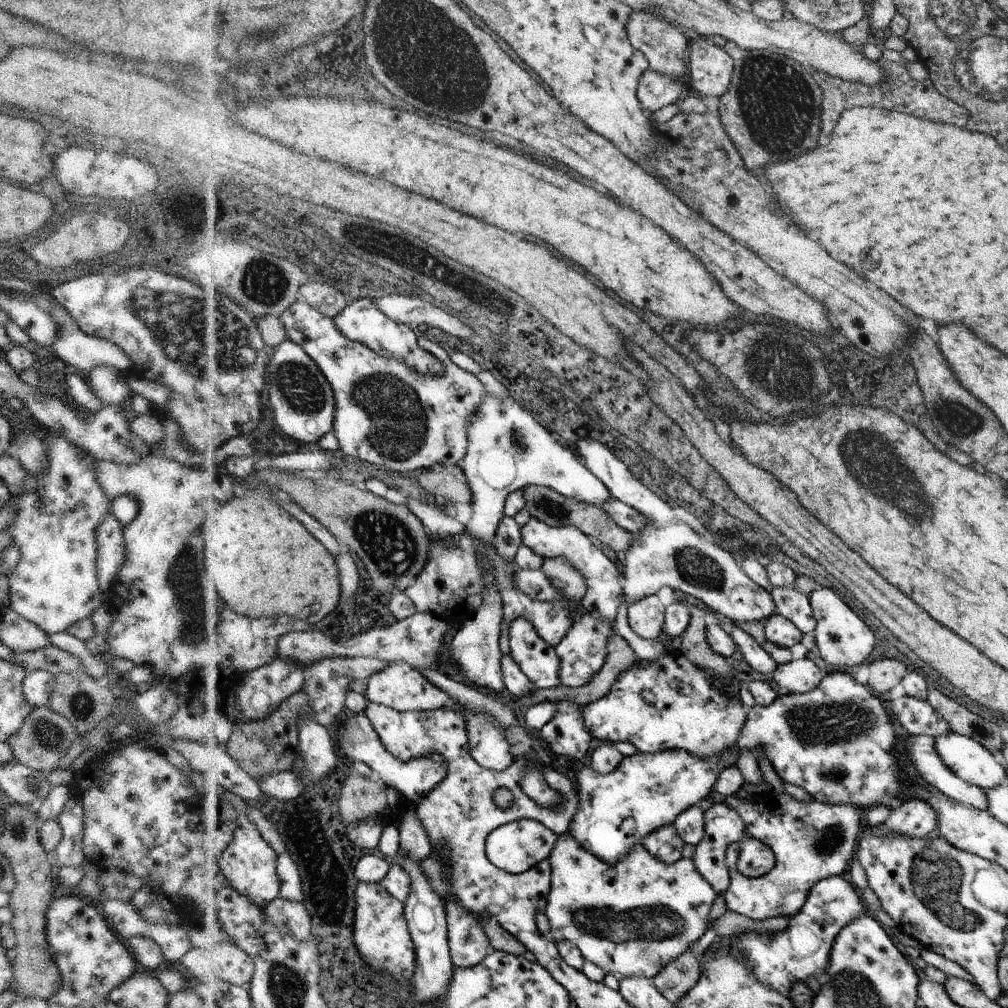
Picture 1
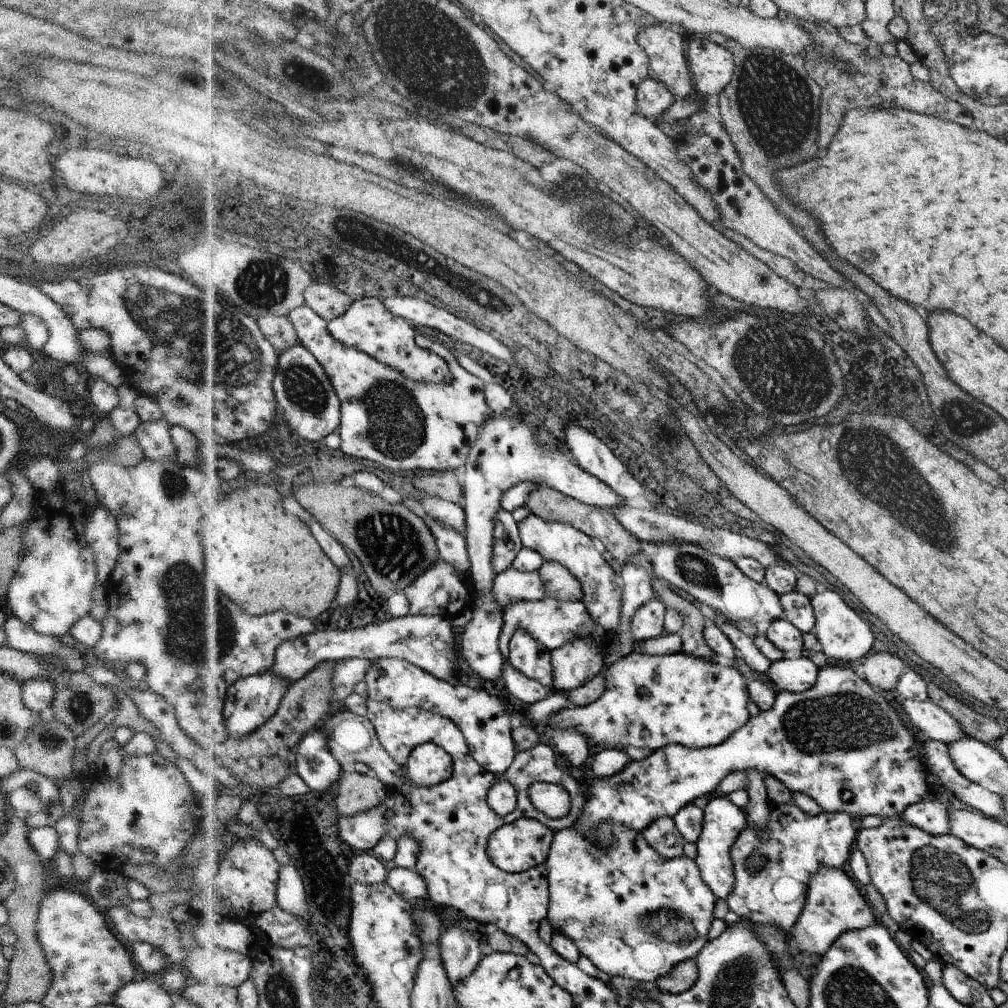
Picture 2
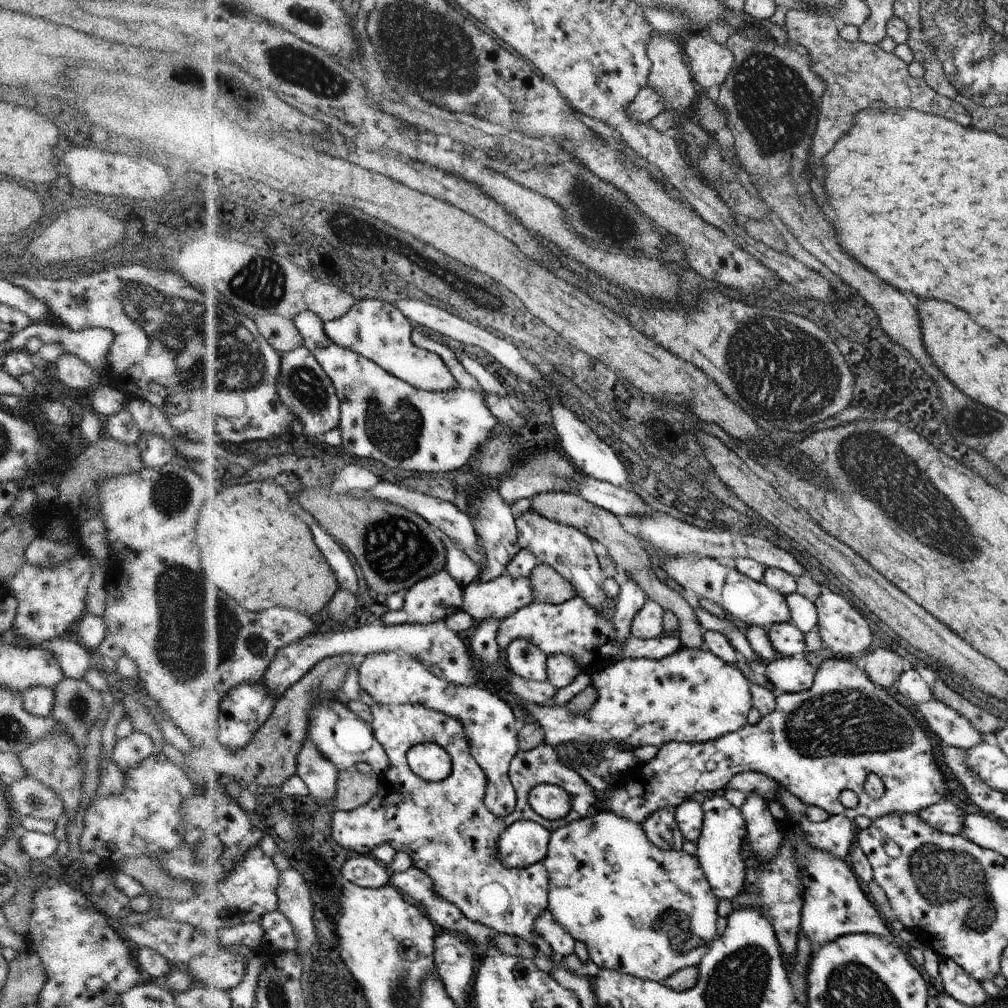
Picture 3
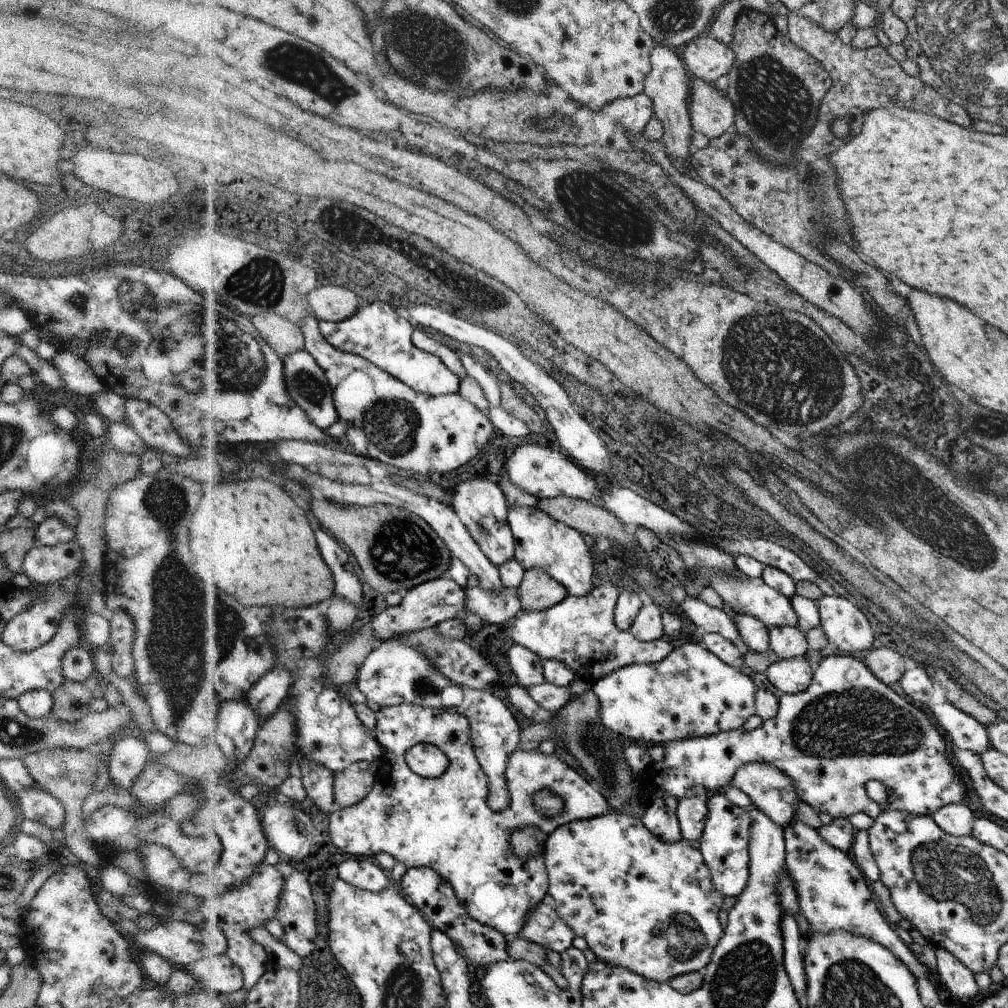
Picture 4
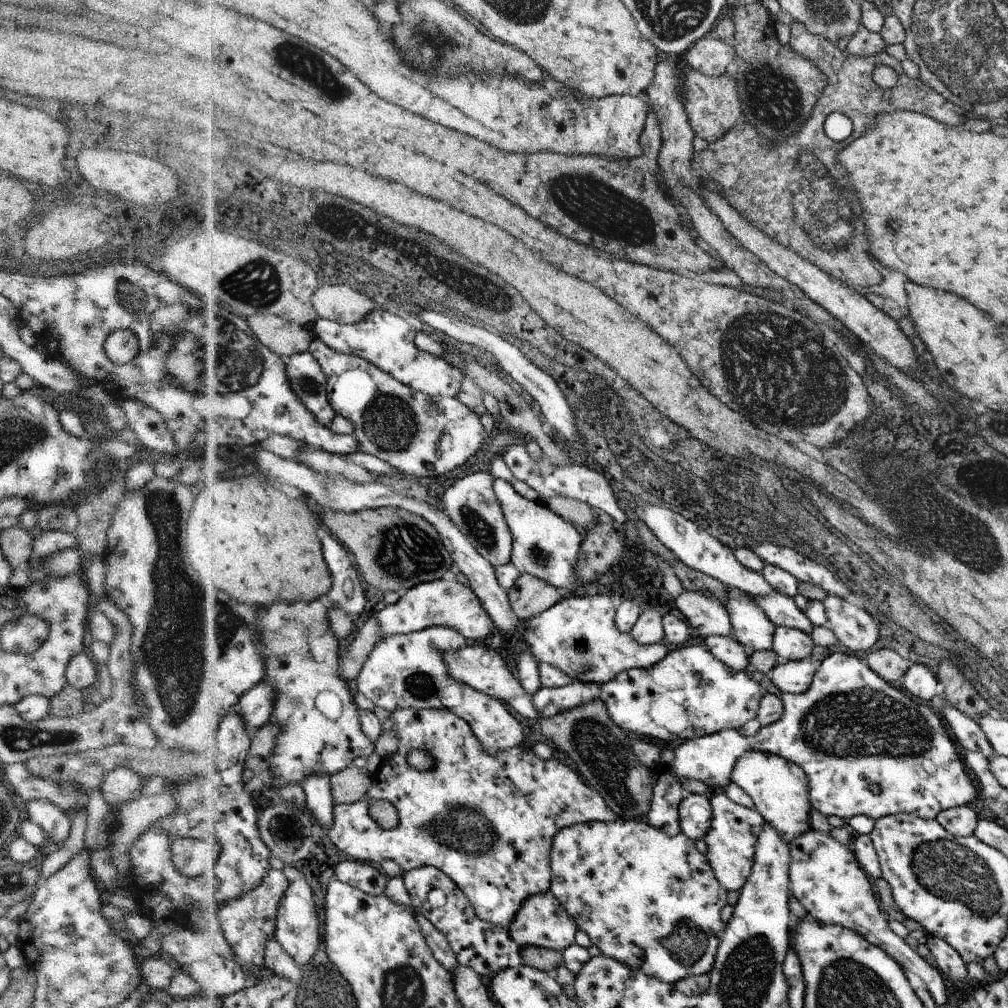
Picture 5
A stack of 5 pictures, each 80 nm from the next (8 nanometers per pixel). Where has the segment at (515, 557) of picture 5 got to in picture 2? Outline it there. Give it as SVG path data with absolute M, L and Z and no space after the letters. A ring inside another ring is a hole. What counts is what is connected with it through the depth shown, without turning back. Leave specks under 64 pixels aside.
M530 513L529 516L518 524L519 537L524 547L535 550L545 562L557 562L563 564L580 582L583 590L582 602L589 609L590 616L601 624L607 632L613 634L616 631L617 624L620 623L621 604L622 604L622 579L621 576L615 576L614 572L602 558L602 554L594 548L592 539L581 530L572 525L545 521L542 517Z

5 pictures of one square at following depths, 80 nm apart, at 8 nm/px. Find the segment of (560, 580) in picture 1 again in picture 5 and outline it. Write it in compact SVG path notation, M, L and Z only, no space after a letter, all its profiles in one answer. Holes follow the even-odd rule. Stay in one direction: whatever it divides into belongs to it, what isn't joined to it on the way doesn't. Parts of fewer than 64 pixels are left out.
M522 573L507 591L510 606L520 622L542 614L564 598L562 590L538 577Z

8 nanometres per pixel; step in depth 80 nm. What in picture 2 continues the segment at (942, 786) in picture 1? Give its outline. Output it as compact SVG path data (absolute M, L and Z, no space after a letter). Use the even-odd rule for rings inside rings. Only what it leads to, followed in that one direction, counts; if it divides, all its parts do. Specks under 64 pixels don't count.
M927 739L922 742L923 763L932 776L936 776L946 787L946 798L951 802L962 801L976 808L987 817L1004 818L1003 796L994 794L982 785L966 778L954 764L946 743Z

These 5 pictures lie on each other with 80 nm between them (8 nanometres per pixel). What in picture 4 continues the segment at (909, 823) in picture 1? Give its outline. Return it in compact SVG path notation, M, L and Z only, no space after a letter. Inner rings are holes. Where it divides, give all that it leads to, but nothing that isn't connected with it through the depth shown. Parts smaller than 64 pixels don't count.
M966 801L946 805L932 817L944 832L955 837L965 837L973 831L975 817L972 810L966 806Z

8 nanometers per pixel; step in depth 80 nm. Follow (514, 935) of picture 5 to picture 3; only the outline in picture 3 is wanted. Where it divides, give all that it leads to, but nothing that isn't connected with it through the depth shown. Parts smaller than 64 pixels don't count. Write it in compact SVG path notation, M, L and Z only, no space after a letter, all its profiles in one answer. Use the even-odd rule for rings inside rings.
M548 908L542 911L534 923L533 934L540 936L550 944L557 957L575 952L576 941L572 935L556 922Z

